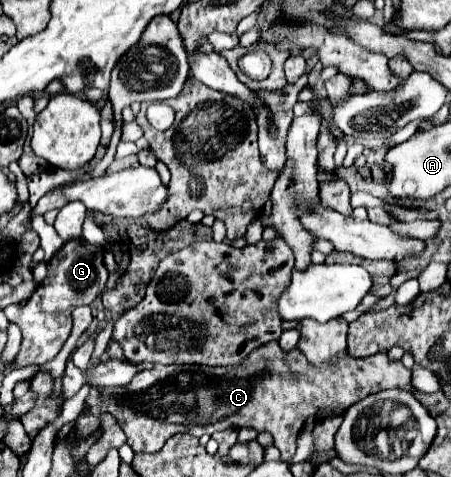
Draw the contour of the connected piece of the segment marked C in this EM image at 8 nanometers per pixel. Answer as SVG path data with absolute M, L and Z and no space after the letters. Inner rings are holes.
M271 341L271 343L267 343L267 345L263 345L263 347L259 347L257 351L253 351L241 365L237 365L237 367L197 367L197 365L155 365L153 369L147 369L147 371L141 371L141 373L137 373L135 377L133 377L133 381L131 383L127 383L127 385L121 385L121 387L95 387L95 389L91 389L91 393L89 393L89 397L87 397L87 401L85 401L85 405L89 407L89 411L95 415L95 417L101 417L101 415L105 415L105 413L111 413L117 421L119 421L119 427L125 431L125 435L127 435L127 445L135 451L135 453L139 453L139 451L145 451L145 453L153 453L153 451L159 451L163 445L165 445L165 441L169 439L169 437L173 437L175 433L189 433L189 435L193 435L193 437L201 437L201 435L213 435L215 431L223 431L223 429L227 429L227 427L253 427L255 431L267 431L267 433L271 433L273 435L273 445L281 451L281 461L291 461L293 459L293 455L295 455L295 451L291 451L291 445L289 443L295 443L297 439L299 439L299 433L301 433L301 429L303 429L303 423L305 423L305 419L311 415L311 417L319 417L319 419L323 419L323 417L333 417L333 415L343 415L351 405L355 405L357 401L361 401L361 399L365 399L367 395L371 395L371 393L377 393L377 391L381 391L381 389L391 389L391 387L399 387L399 389L407 389L407 391L413 391L411 389L411 371L409 369L405 369L399 361L397 363L389 363L389 359L387 359L387 353L377 353L377 355L373 355L373 357L367 357L367 359L353 359L353 357L349 357L347 353L345 355L339 355L337 359L333 359L333 363L329 363L329 367L321 367L321 369L317 369L317 367L311 367L309 363L307 363L307 359L305 359L305 355L301 355L301 351L299 349L293 349L293 351L289 351L289 353L285 353L285 351L281 351L281 347L279 347L279 343L277 341Z

